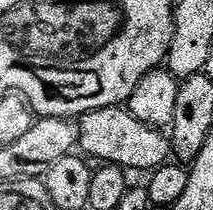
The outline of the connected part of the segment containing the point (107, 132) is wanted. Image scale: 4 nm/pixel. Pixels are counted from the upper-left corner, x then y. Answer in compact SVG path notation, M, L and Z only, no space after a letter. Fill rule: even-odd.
M115 107L84 113L77 126L81 152L91 158L99 157L99 162L120 165L127 171L153 171L171 160L171 138L163 130L136 119L129 108Z

